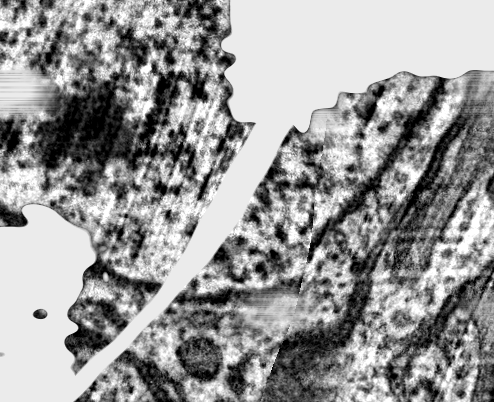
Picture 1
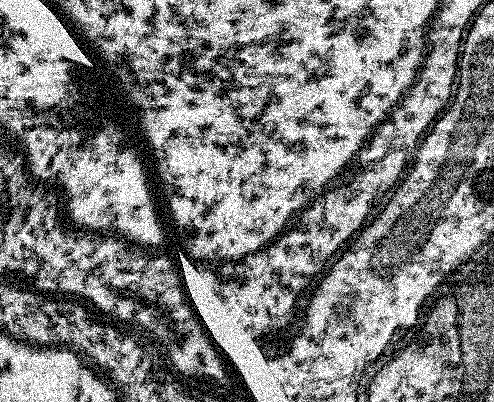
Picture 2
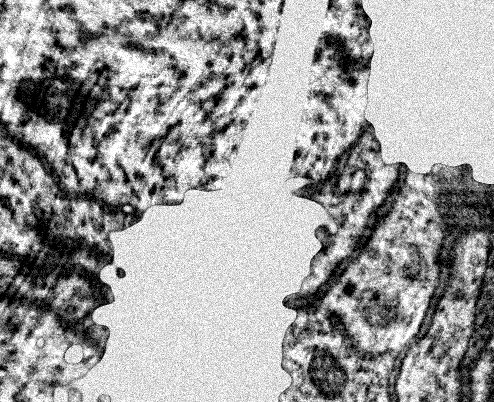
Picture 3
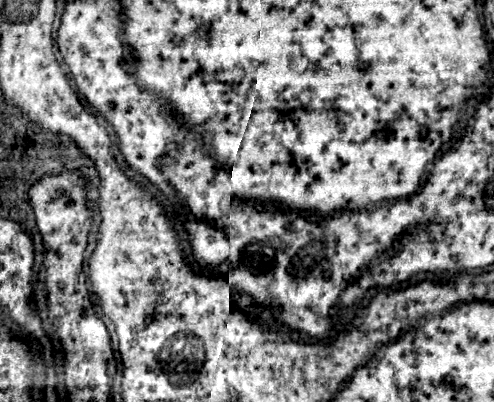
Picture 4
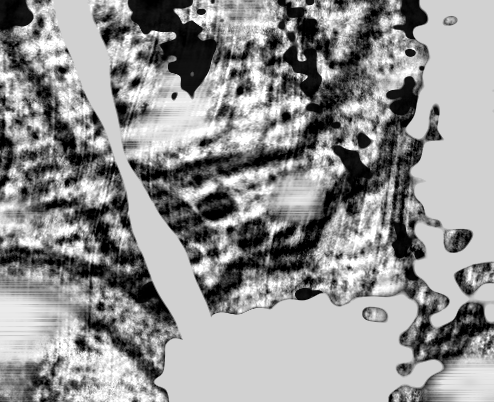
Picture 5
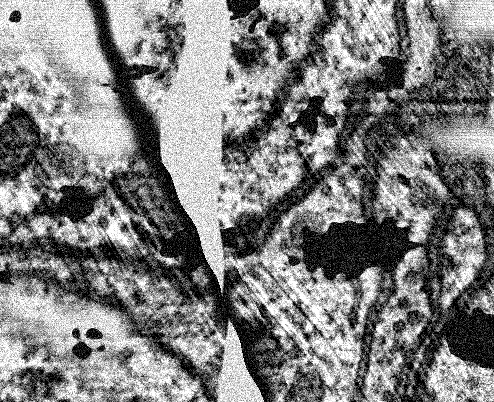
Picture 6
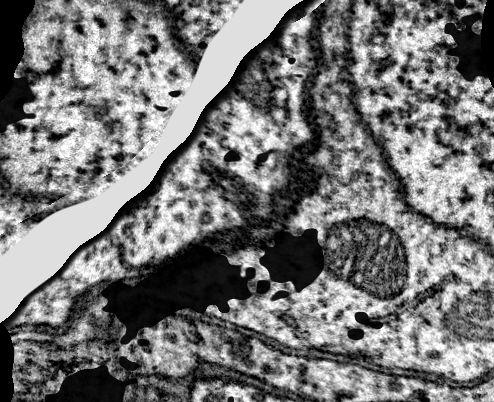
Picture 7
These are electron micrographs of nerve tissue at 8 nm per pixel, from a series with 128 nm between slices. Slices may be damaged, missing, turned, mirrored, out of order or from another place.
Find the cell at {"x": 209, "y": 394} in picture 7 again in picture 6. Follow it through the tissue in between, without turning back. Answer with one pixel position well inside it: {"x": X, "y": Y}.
{"x": 465, "y": 252}

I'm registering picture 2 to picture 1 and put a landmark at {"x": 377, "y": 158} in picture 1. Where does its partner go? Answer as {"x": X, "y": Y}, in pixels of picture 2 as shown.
{"x": 356, "y": 161}

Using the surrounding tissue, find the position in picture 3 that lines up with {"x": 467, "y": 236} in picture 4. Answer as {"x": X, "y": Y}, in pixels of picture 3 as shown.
{"x": 20, "y": 219}

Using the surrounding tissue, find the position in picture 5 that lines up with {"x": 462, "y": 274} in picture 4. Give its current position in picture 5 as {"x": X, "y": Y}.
{"x": 15, "y": 264}

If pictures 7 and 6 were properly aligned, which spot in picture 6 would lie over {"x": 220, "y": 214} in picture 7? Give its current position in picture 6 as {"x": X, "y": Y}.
{"x": 242, "y": 190}

